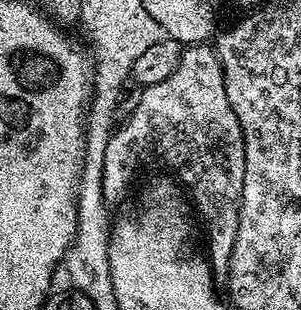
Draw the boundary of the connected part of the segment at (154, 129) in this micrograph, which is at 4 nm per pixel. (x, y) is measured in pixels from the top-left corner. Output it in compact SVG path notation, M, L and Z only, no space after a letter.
M187 45L175 71L166 80L145 87L135 110L112 132L104 152L102 177L102 191L110 204L118 201L127 192L134 178L136 180L139 177L142 162L138 162L138 158L142 158L142 154L138 154L138 150L130 146L130 138L138 138L138 150L156 150L161 158L166 158L166 162L174 166L174 170L178 170L178 174L182 174L182 178L186 178L188 185L194 189L194 214L206 229L206 242L210 245L209 261L215 267L225 267L229 263L230 253L234 251L238 231L238 204L242 200L244 188L246 153L240 120L236 120L236 112L232 112L232 104L226 95L222 65L209 45Z

